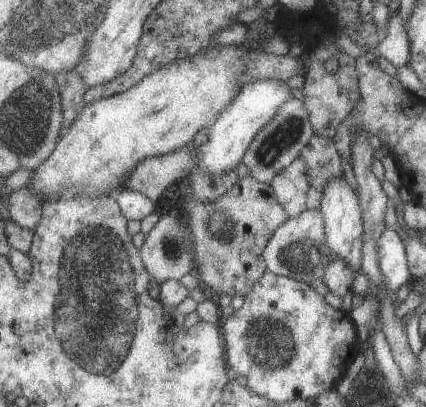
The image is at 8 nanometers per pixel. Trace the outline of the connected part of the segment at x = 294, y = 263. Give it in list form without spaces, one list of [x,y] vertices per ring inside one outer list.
[[[319,208],[304,210],[282,222],[262,250],[261,258],[266,270],[279,276],[292,277],[305,284],[321,279],[324,268],[334,259],[333,251],[326,245],[323,225],[323,215]]]

